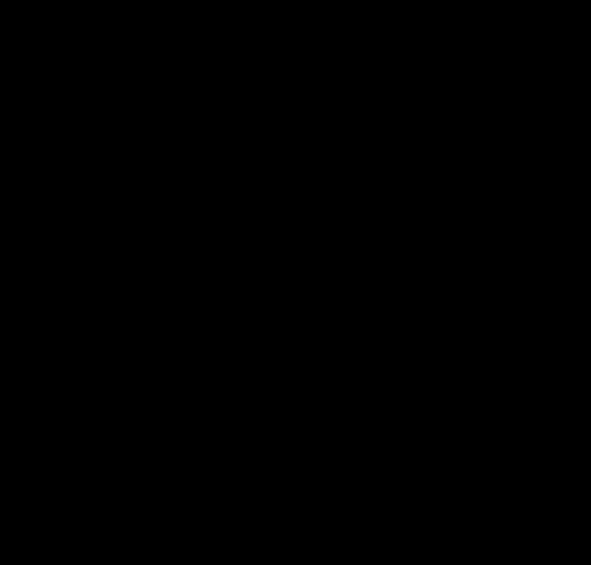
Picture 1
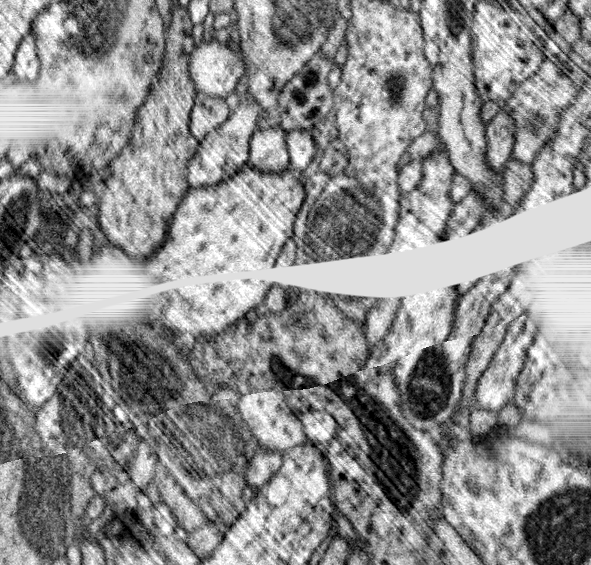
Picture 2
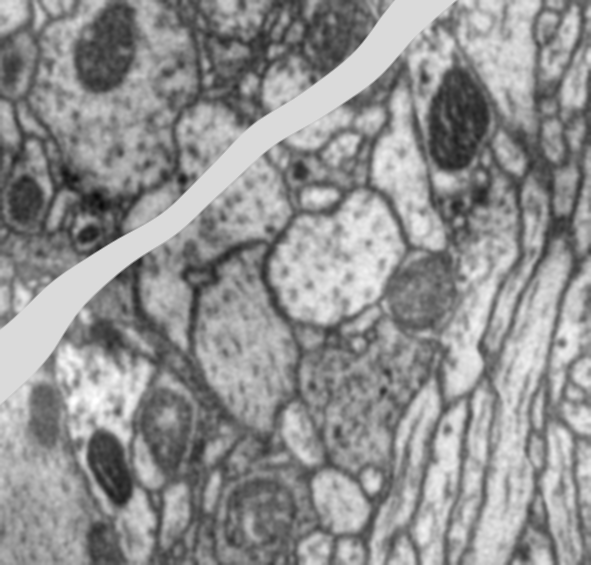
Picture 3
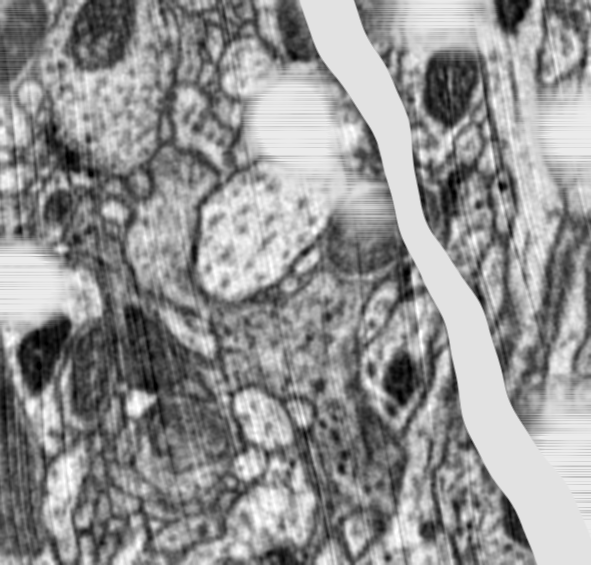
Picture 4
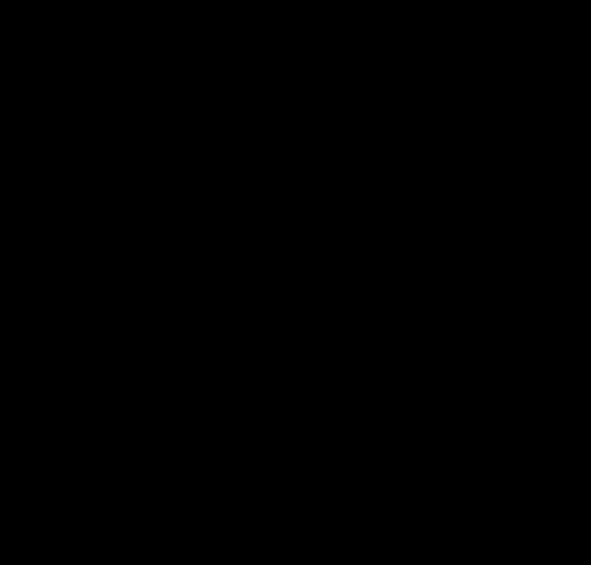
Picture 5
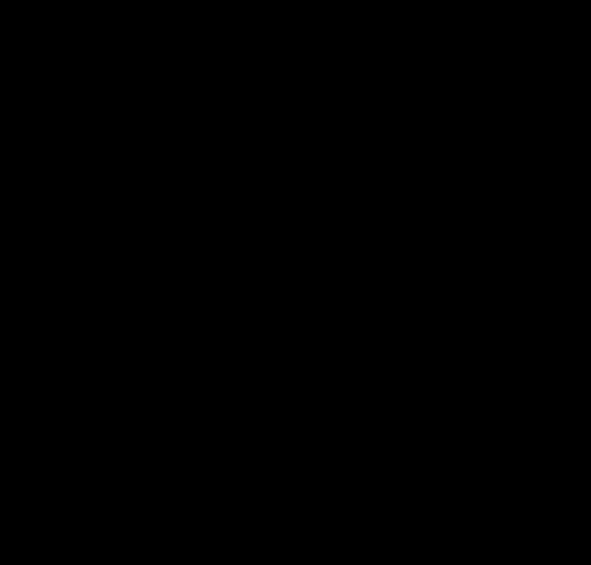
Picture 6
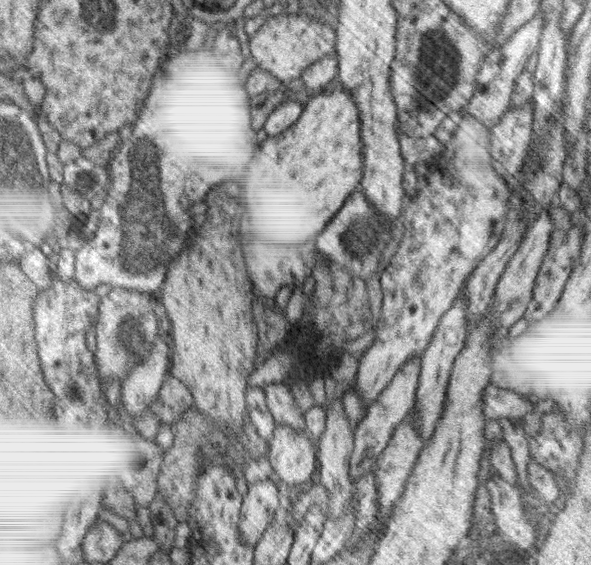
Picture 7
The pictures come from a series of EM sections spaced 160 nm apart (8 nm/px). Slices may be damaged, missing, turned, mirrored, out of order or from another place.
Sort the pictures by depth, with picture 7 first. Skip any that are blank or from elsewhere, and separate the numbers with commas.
7, 3, 4, 2

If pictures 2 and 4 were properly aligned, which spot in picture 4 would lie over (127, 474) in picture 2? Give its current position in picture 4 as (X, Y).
(103, 474)

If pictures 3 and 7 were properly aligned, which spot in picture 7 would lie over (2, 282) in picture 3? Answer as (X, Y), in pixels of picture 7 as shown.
(1, 240)

